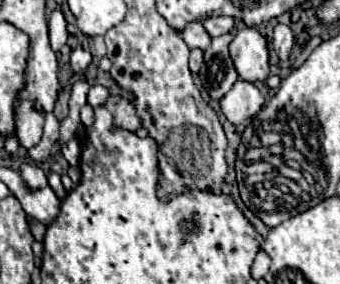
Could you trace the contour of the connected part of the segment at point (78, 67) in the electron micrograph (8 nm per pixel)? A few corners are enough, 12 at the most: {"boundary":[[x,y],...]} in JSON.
{"boundary":[[80,46],[70,54],[70,68],[74,72],[86,72],[92,54]]}

